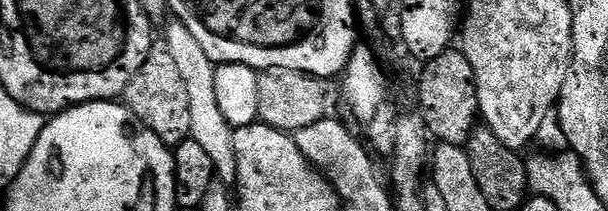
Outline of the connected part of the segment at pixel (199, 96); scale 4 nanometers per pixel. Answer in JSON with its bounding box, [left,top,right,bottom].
[164,20,236,188]

